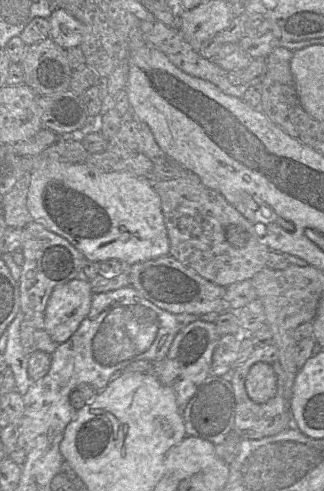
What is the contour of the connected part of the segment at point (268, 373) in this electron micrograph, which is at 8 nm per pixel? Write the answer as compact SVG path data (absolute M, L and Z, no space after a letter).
M265 362L253 364L245 380L245 389L253 402L268 402L277 392L277 376L273 368Z

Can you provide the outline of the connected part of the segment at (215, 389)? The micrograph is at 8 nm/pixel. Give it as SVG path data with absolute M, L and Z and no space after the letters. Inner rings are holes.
M209 375L181 409L187 436L206 439L221 445L235 424L235 397L229 376Z

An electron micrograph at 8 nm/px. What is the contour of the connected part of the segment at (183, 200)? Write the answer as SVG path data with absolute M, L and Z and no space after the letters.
M196 175L164 179L153 189L161 200L170 256L222 287L252 279L265 267L270 249L260 242L262 237L220 193L205 187Z

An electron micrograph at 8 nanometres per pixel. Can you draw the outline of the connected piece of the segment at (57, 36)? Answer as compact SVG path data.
M62 8L54 10L48 20L49 37L55 43L66 50L80 46L84 37L84 28L79 20Z

